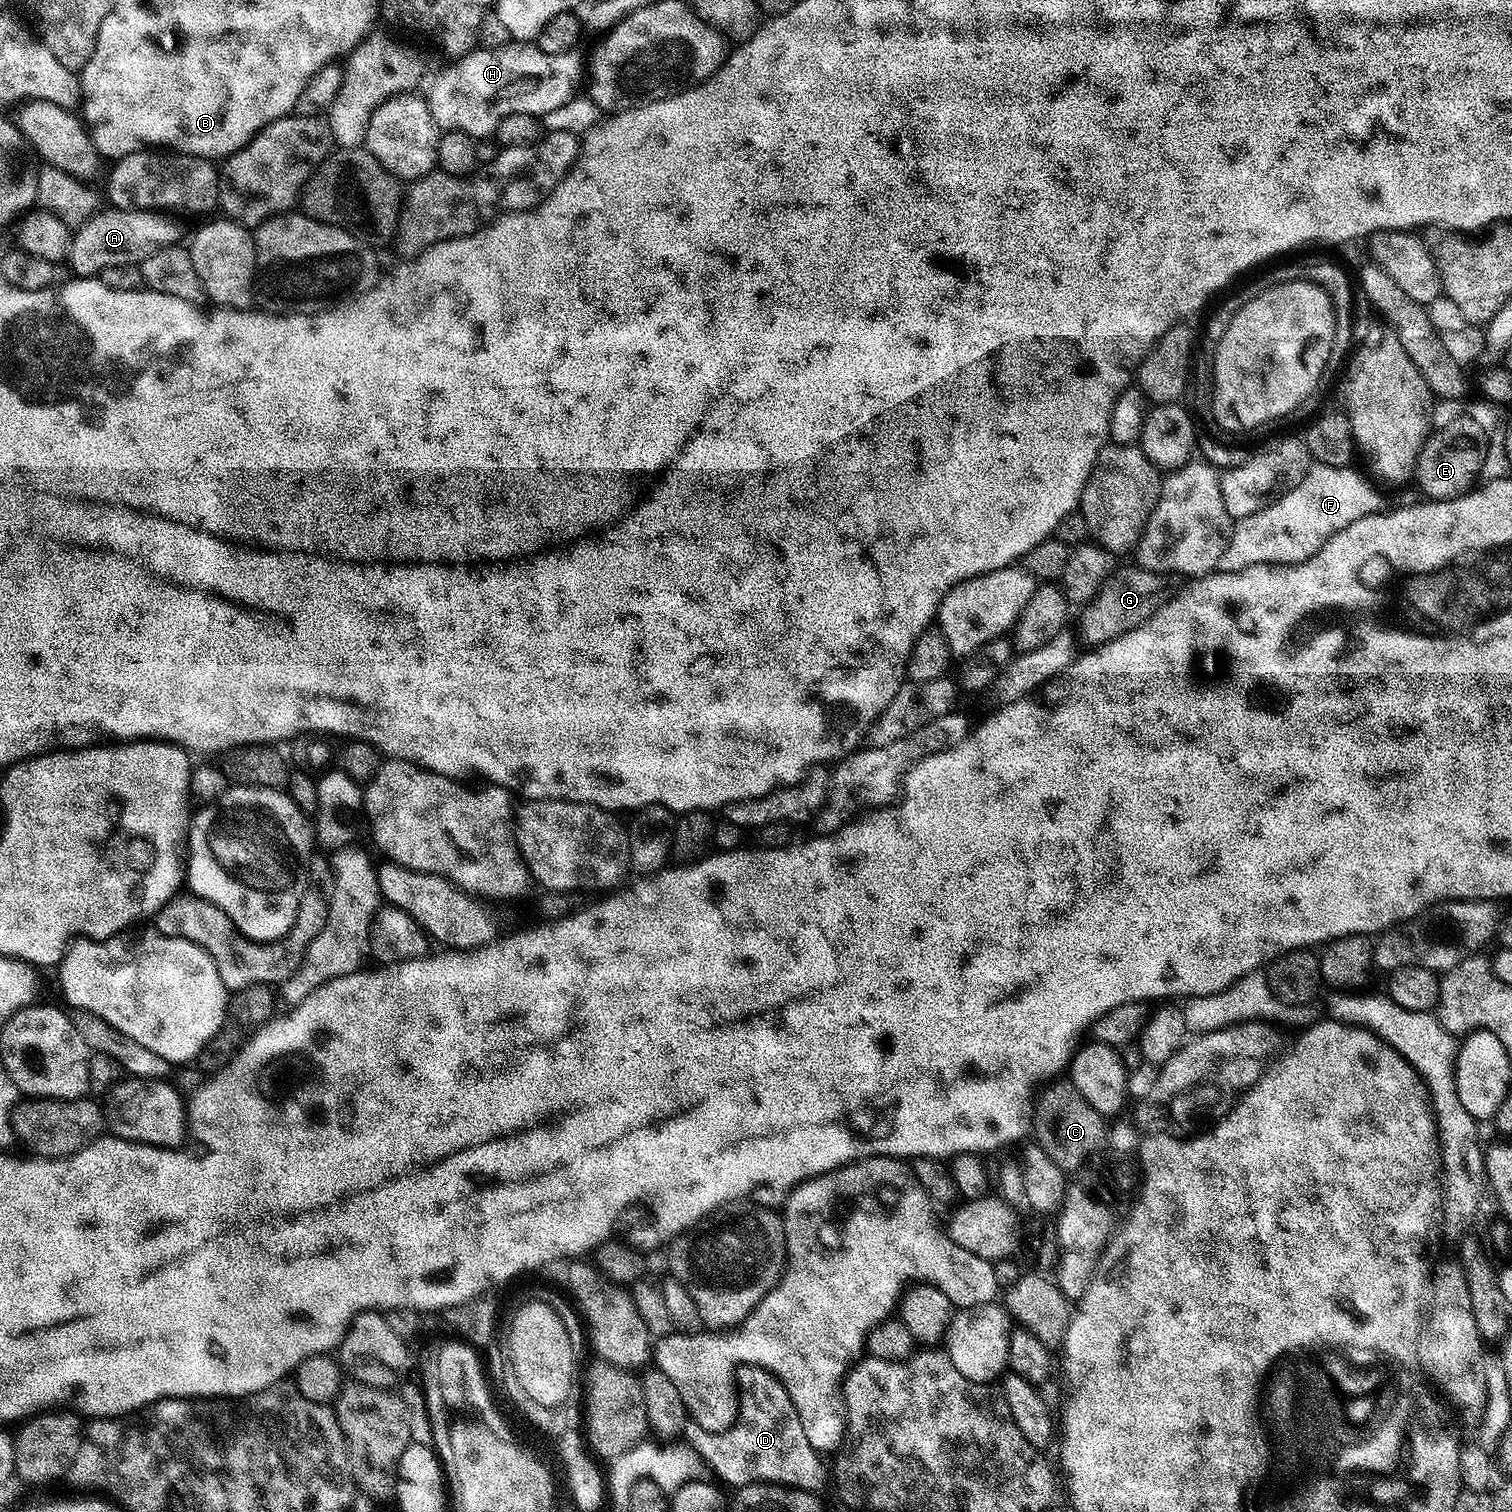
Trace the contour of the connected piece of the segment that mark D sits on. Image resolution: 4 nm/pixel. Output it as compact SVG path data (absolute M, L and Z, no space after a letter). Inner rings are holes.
M742 1364L734 1372L734 1388L740 1392L740 1405L736 1408L736 1421L725 1432L707 1432L704 1424L685 1423L682 1436L692 1445L695 1455L712 1467L717 1481L725 1480L731 1486L741 1484L778 1484L781 1488L797 1492L820 1494L824 1483L829 1483L830 1468L824 1465L825 1457L810 1446L806 1430L802 1430L802 1418L798 1416L795 1402L791 1398L788 1385L773 1372L758 1367L757 1364Z

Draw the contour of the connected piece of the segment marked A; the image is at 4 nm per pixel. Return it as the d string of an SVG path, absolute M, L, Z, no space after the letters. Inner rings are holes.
M111 206L97 211L86 223L75 229L70 240L66 264L72 267L71 275L76 278L96 278L106 266L115 264L139 265L160 248L177 243L176 228L171 219L150 210L127 210Z

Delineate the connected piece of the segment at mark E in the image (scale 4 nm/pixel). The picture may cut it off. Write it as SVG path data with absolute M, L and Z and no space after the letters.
M1456 418L1442 430L1429 435L1420 449L1414 481L1428 500L1455 500L1469 491L1479 477L1487 448L1486 432L1470 418Z

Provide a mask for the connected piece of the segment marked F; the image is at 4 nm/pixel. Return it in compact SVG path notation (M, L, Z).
M1313 463L1298 486L1277 496L1262 510L1235 521L1230 542L1222 550L1222 558L1218 558L1219 571L1241 572L1259 564L1301 564L1316 556L1328 540L1358 518L1377 515L1385 507L1384 500L1379 490L1354 469Z

